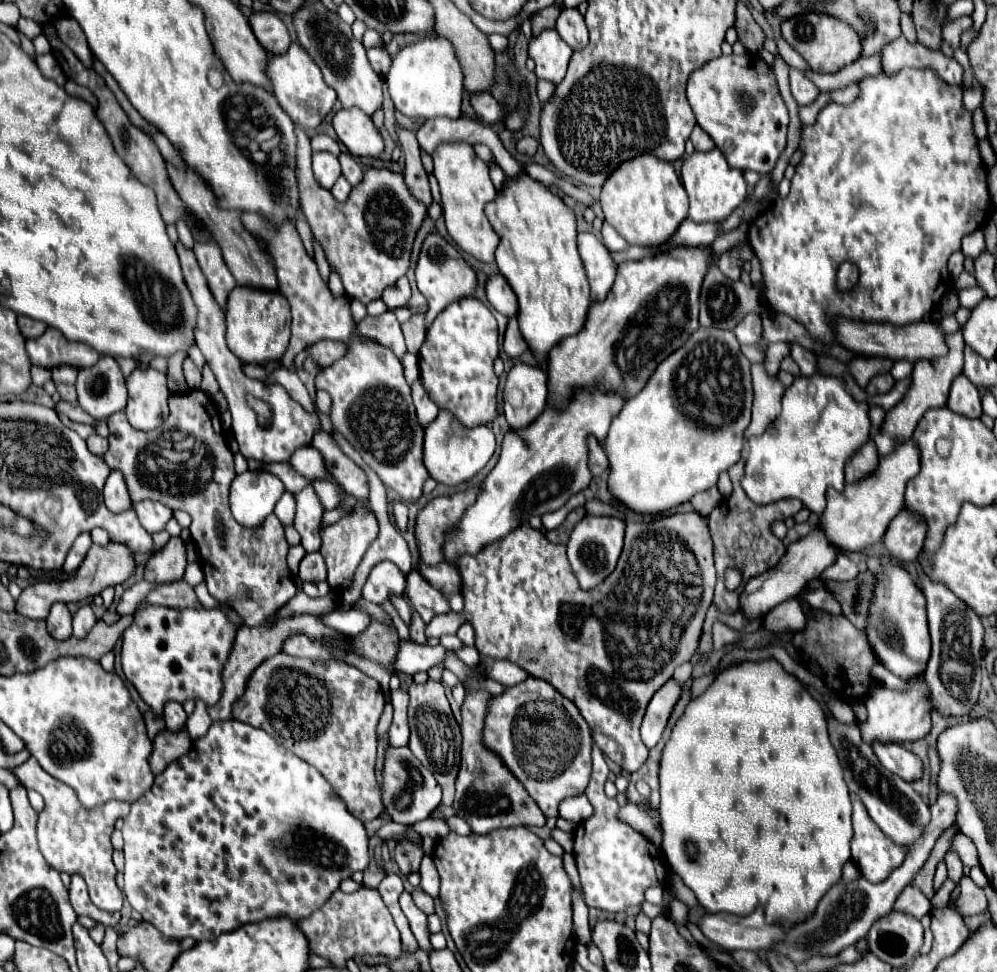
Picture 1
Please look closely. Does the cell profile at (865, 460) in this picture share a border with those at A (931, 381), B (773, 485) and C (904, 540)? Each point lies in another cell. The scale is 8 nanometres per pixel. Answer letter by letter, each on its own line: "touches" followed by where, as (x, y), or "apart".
A: touches (875, 447)
B: touches (851, 458)
C: apart

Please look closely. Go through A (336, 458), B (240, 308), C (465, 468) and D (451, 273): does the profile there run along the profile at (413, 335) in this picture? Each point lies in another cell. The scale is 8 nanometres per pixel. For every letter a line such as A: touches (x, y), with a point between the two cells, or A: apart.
A: apart
B: apart
C: apart
D: touches (424, 321)

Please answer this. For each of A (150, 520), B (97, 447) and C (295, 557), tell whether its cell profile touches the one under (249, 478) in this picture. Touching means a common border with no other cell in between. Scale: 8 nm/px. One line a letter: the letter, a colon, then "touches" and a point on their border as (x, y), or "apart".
A: apart
B: apart
C: apart

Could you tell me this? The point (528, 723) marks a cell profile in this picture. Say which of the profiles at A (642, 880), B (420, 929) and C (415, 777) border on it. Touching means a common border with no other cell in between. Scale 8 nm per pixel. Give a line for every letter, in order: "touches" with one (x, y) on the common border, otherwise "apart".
A: touches (591, 769)
B: apart
C: apart

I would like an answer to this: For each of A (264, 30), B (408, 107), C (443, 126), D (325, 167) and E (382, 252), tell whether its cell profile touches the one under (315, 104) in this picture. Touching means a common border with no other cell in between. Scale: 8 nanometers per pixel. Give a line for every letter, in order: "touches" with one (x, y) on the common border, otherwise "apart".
A: touches (282, 52)
B: apart
C: apart
D: apart
E: touches (300, 126)

